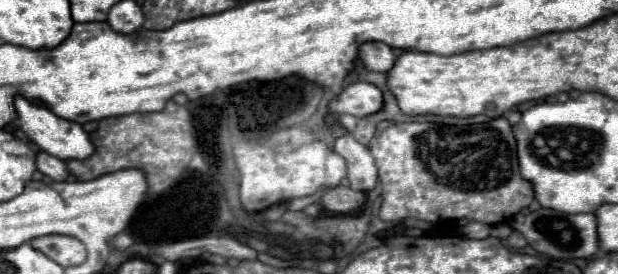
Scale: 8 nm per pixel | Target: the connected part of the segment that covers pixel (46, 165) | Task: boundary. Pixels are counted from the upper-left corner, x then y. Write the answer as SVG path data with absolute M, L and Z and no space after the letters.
M39 151L37 153L35 163L37 163L37 169L43 175L51 177L53 181L63 181L67 177L67 165L65 165L65 161L61 161L61 159L45 153L45 151Z

